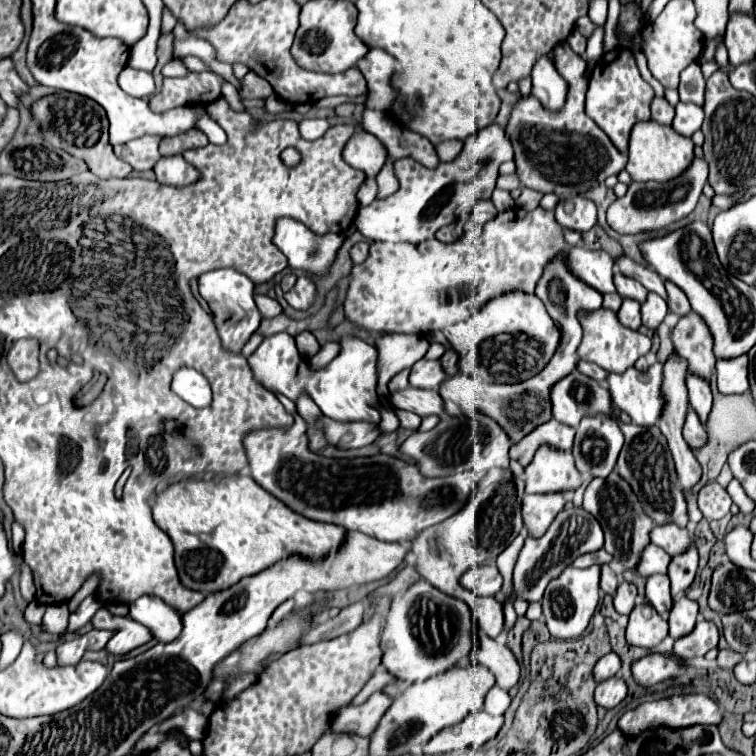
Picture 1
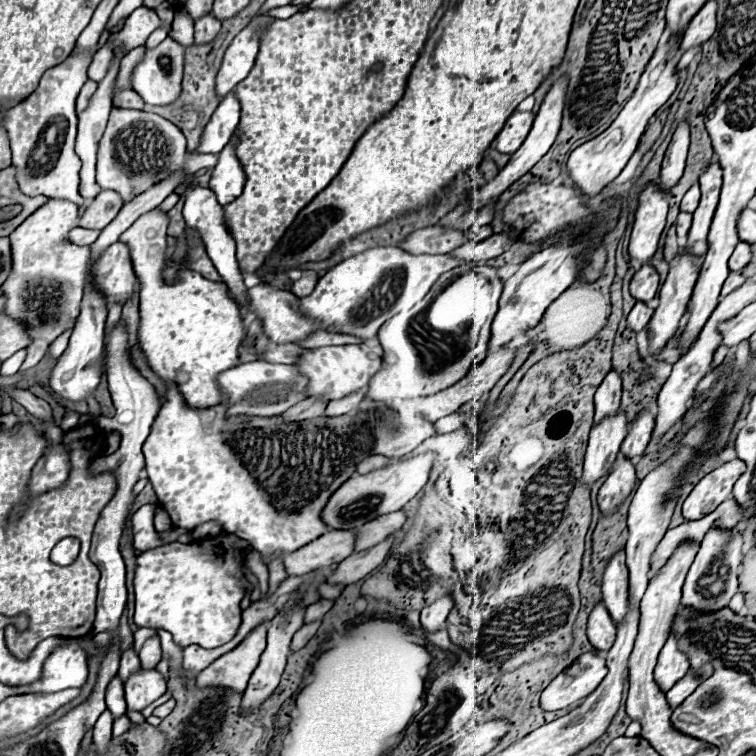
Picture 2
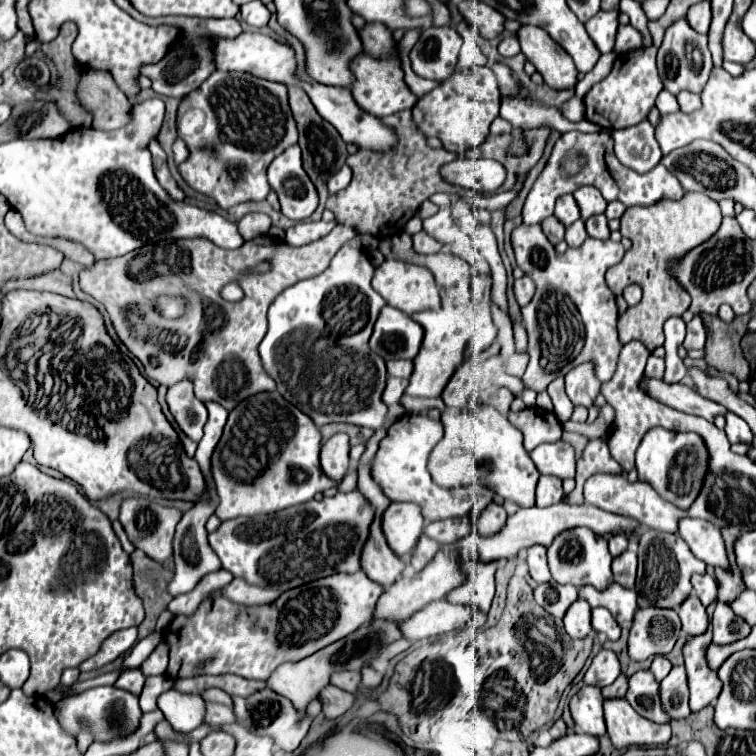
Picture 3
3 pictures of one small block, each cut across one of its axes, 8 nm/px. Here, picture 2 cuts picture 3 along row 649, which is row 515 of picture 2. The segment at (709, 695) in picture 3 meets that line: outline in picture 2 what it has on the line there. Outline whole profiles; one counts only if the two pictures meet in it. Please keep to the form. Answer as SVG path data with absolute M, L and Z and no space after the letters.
M730 460L706 474L684 500L682 514L686 520L700 520L714 512L730 494L740 476L740 460Z

